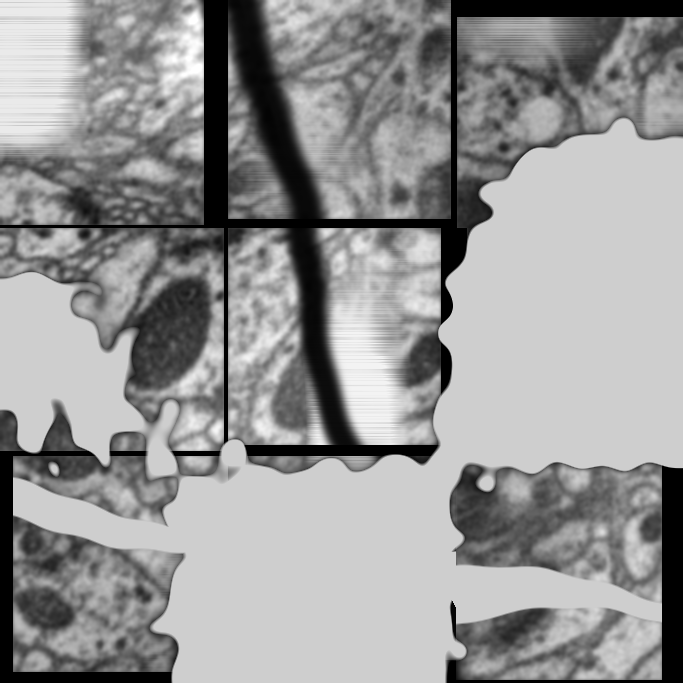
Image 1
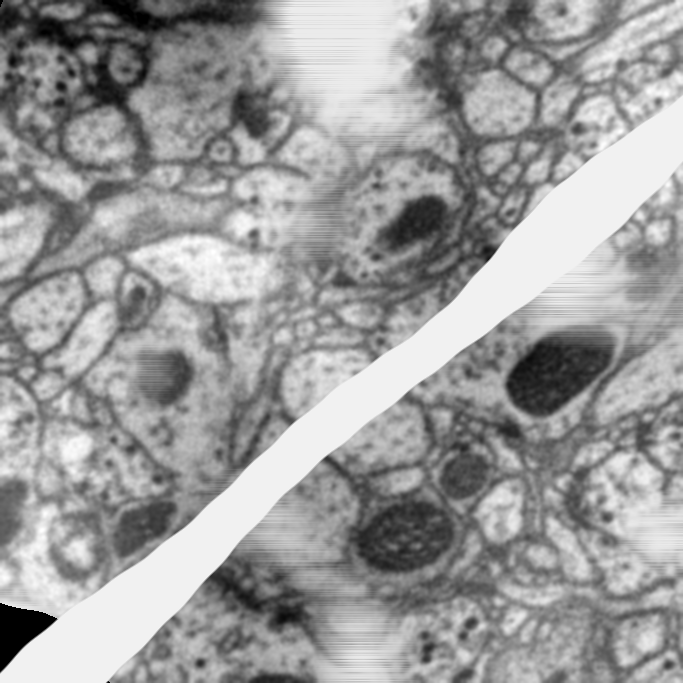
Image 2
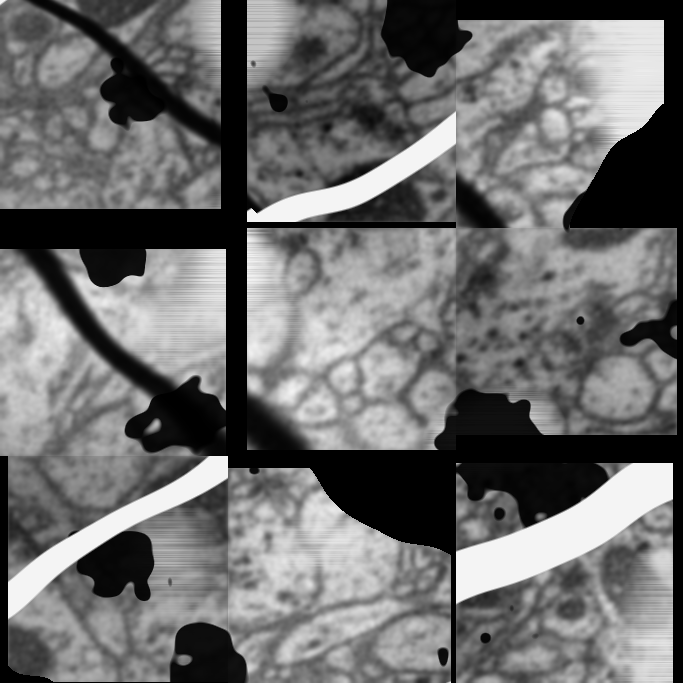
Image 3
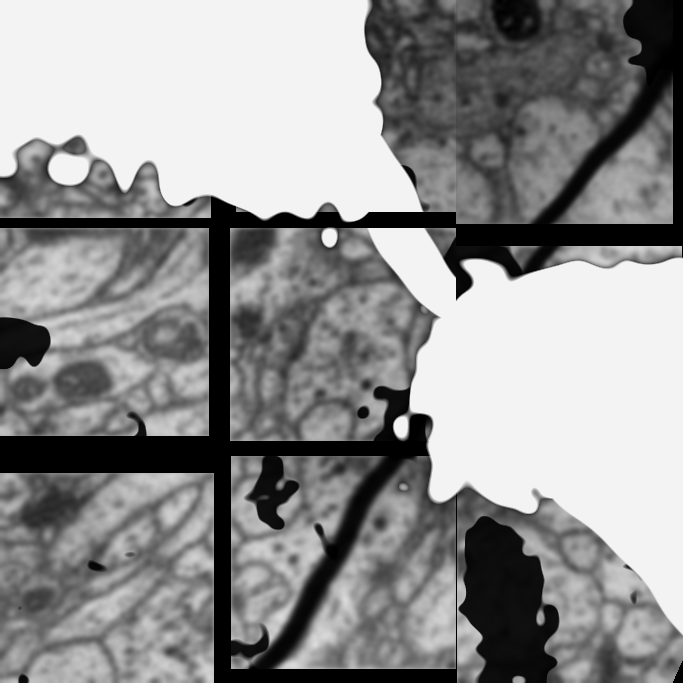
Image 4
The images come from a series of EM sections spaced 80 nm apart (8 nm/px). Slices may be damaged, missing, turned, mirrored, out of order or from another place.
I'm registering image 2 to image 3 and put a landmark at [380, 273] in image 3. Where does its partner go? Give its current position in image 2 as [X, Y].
[221, 57]

